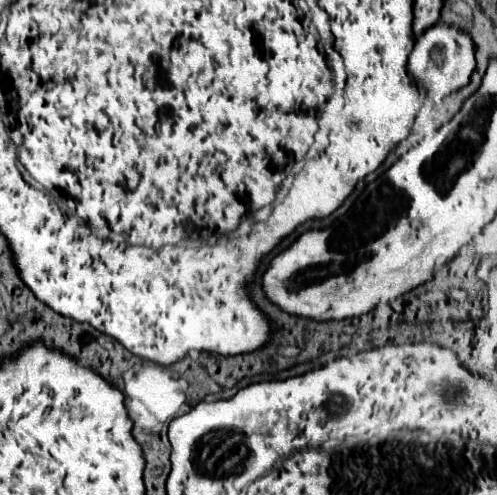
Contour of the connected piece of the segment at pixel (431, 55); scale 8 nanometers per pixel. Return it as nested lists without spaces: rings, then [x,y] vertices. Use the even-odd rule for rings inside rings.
[[[438,21],[436,25],[428,27],[420,35],[420,41],[414,45],[414,51],[410,53],[410,59],[408,59],[408,73],[426,89],[430,101],[442,99],[442,97],[458,91],[460,87],[468,85],[470,75],[476,67],[474,51],[476,51],[476,47],[474,47],[470,33],[466,33],[454,25],[446,25],[446,23]],[[428,69],[440,71],[440,75],[428,75]]]

